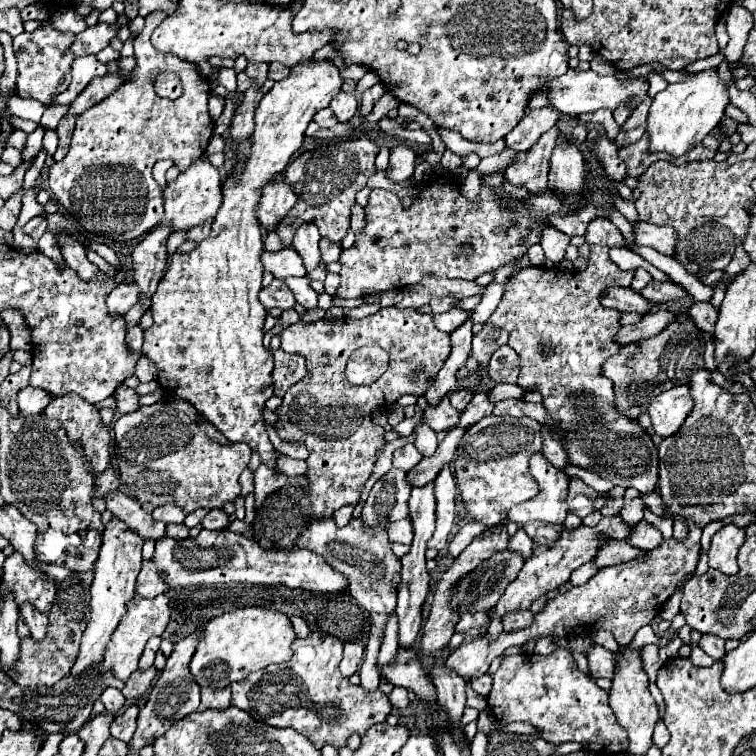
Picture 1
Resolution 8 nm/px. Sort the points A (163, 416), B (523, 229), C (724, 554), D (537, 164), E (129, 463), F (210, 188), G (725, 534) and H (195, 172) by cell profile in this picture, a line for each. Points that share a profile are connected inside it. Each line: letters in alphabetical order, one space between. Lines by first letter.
A E
B
C G
D
F H

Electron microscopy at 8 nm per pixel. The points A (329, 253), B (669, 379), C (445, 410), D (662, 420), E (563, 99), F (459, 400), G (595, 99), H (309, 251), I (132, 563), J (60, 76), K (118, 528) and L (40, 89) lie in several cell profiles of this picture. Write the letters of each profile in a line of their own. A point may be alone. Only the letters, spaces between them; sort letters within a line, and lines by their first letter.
A
B
C
D
E G
F
H
I K
J L

